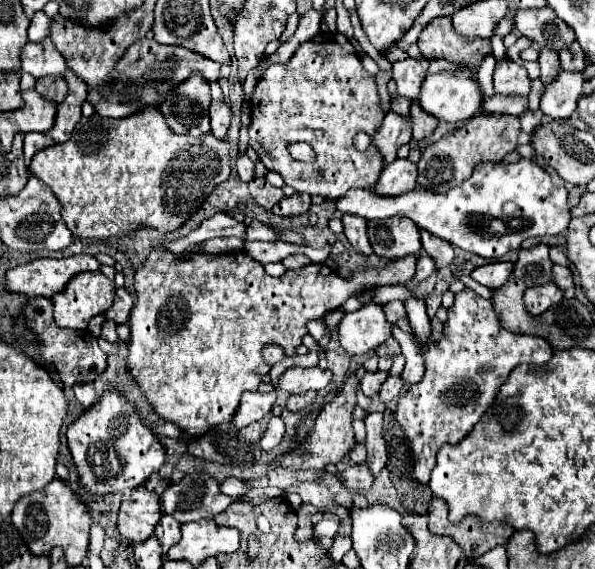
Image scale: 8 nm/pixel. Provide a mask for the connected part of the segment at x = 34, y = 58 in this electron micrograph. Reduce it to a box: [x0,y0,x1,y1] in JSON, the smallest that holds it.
[22,39,64,79]

